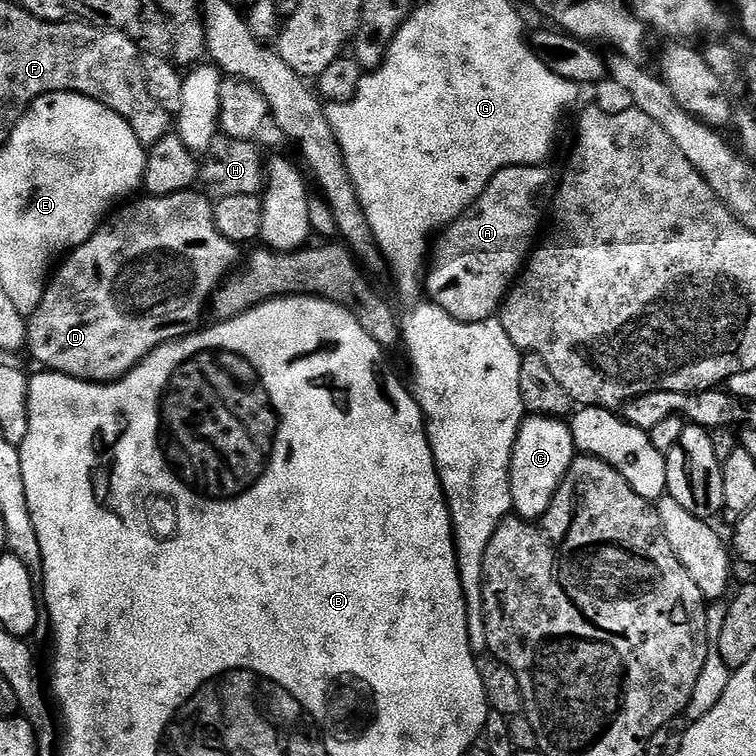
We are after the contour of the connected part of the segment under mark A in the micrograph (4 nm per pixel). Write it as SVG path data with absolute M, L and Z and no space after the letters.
M548 166L503 168L501 172L494 174L483 194L454 223L439 233L430 252L430 263L426 268L427 299L442 310L446 310L446 314L450 314L458 322L473 324L493 319L499 313L505 296L516 283L533 251L540 219L543 216L545 219L553 192L554 176L552 180L552 172Z

